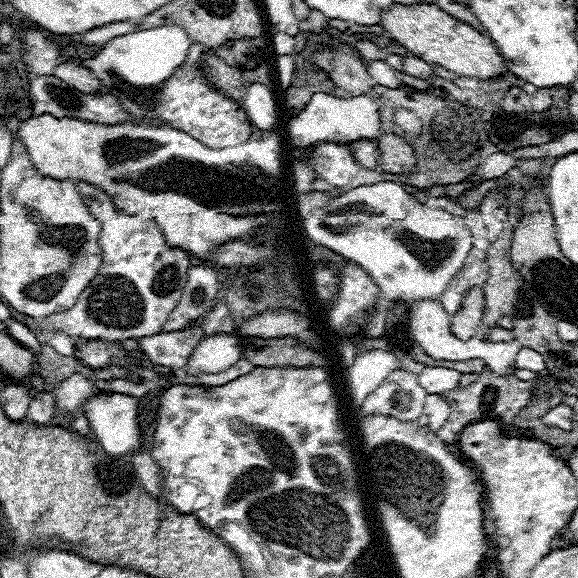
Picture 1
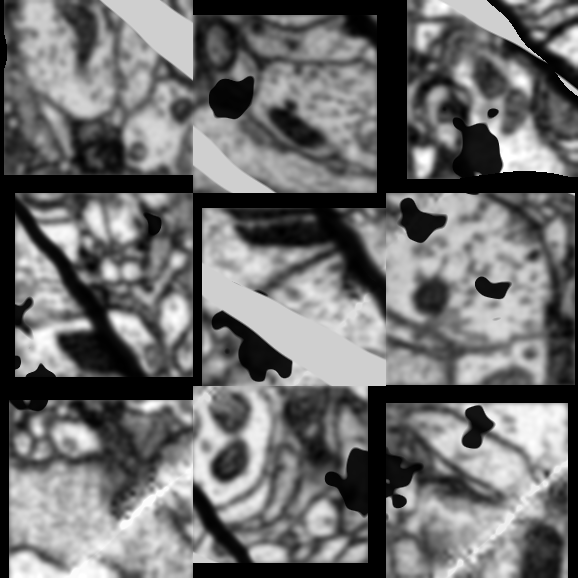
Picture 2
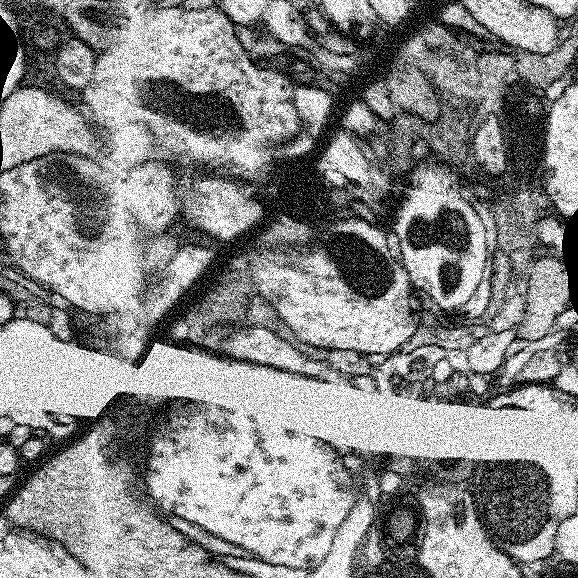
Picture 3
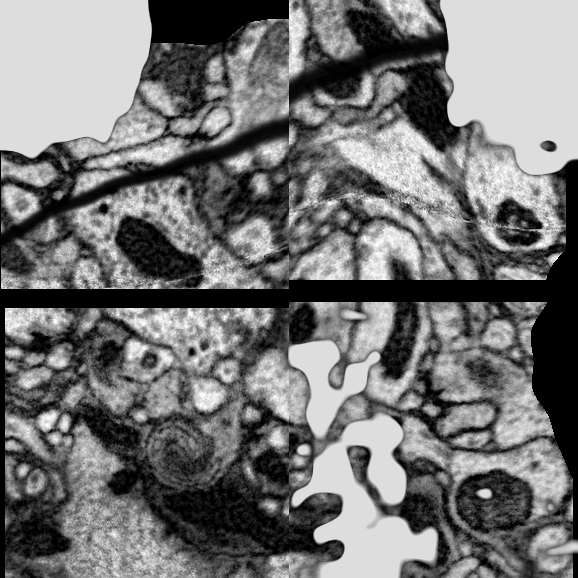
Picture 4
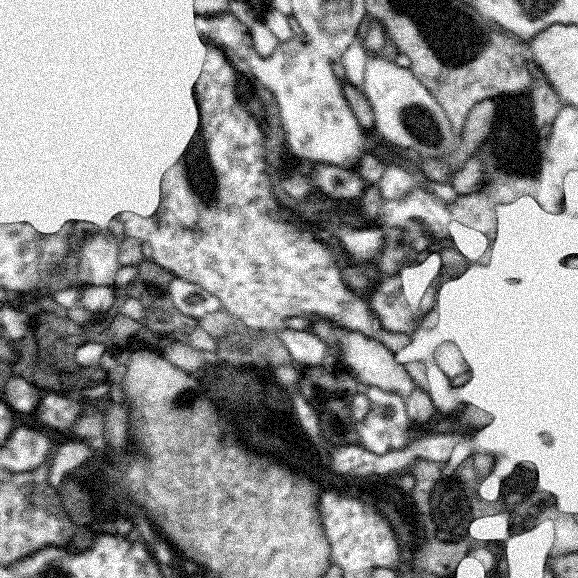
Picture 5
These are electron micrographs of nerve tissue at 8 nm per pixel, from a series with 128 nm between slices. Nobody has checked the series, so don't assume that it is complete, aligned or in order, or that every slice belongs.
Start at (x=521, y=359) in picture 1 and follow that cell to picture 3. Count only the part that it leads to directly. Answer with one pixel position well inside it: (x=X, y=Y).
(x=512, y=314)

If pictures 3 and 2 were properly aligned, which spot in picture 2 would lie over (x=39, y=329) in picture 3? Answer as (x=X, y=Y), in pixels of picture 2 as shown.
(x=26, y=134)

